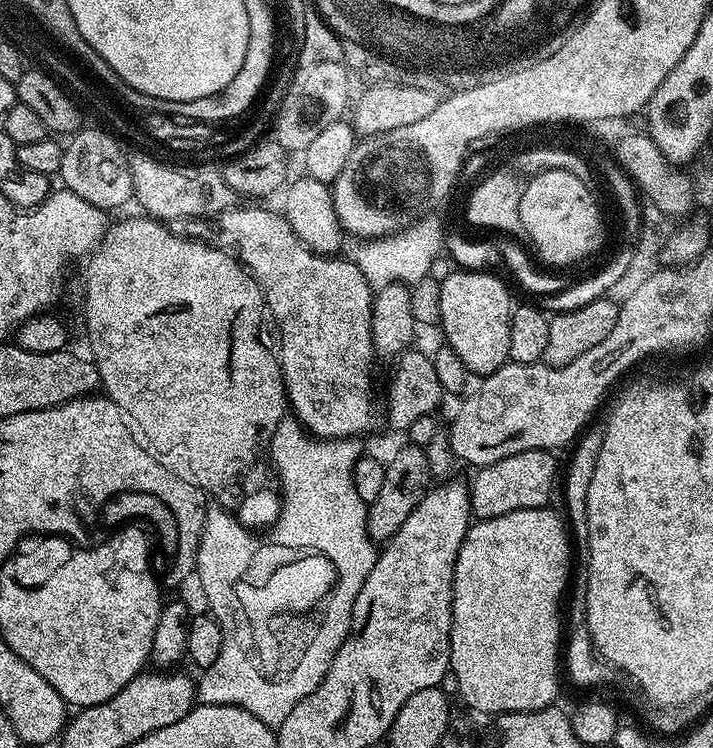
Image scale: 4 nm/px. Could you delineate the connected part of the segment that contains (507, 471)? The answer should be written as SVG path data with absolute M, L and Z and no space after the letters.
M539 448L502 458L490 466L479 469L476 477L470 480L468 501L472 507L472 516L476 520L498 518L514 510L542 508L549 503L552 496L552 483L556 480L556 460L551 451Z

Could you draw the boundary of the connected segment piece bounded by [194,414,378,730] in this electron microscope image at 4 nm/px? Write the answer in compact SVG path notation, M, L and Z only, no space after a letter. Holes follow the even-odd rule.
M292 414L285 415L284 419L278 422L272 435L270 460L272 456L273 462L276 463L276 472L280 475L280 516L270 529L271 540L281 544L284 549L324 550L340 568L340 584L334 585L334 592L328 592L330 598L322 599L322 604L326 606L313 611L310 618L277 619L273 614L252 614L249 602L246 602L246 608L228 608L228 600L232 600L231 586L241 569L244 569L250 555L254 554L253 543L256 536L245 528L229 509L209 507L196 555L194 576L195 579L200 579L200 588L212 607L209 608L211 615L215 616L220 624L232 624L232 630L238 634L234 636L234 648L222 648L222 654L218 654L218 662L199 673L196 685L196 699L199 703L225 704L250 710L254 718L266 722L269 728L275 730L282 722L286 722L286 714L290 714L290 710L294 710L294 706L298 706L298 702L302 702L302 698L309 696L322 682L322 678L326 678L326 670L330 670L330 662L334 654L338 654L348 631L342 628L342 632L334 632L334 644L314 644L314 640L322 632L324 624L352 624L352 611L358 598L358 590L362 590L362 582L366 582L370 570L374 570L374 562L378 555L377 545L368 537L368 504L359 497L352 478L355 464L362 457L360 443L356 438L321 440L309 434ZM232 612L240 612L240 620L232 622Z

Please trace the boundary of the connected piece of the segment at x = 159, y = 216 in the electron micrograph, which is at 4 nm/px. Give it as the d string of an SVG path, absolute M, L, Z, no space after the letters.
M152 156L131 157L130 167L132 170L132 190L135 203L140 203L145 213L149 217L155 218L161 222L171 222L173 220L194 220L197 218L215 218L221 212L228 211L229 208L235 208L238 204L236 193L226 186L224 173L216 166L200 166L194 168L171 168L168 164L163 164L160 160L155 160Z

